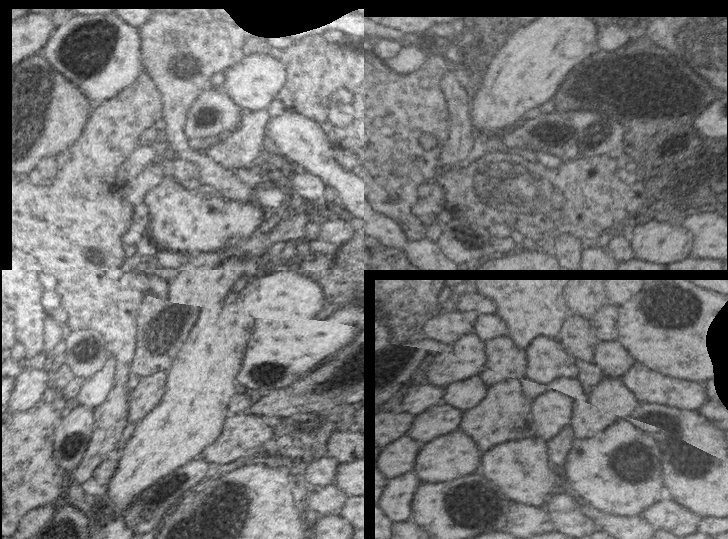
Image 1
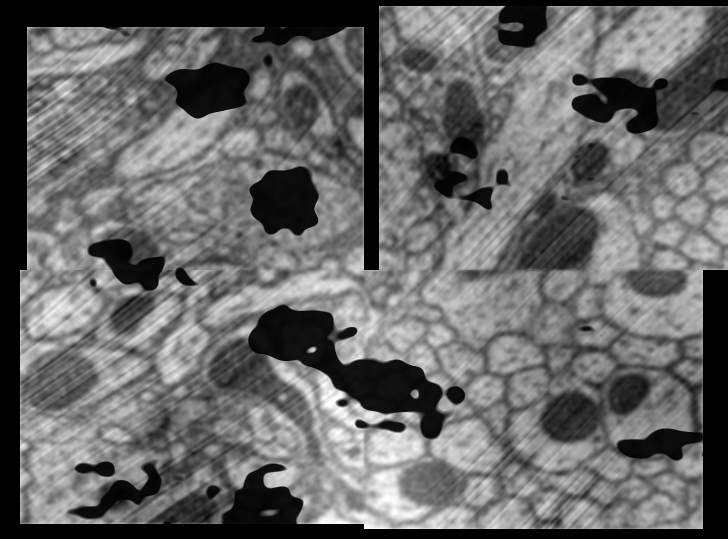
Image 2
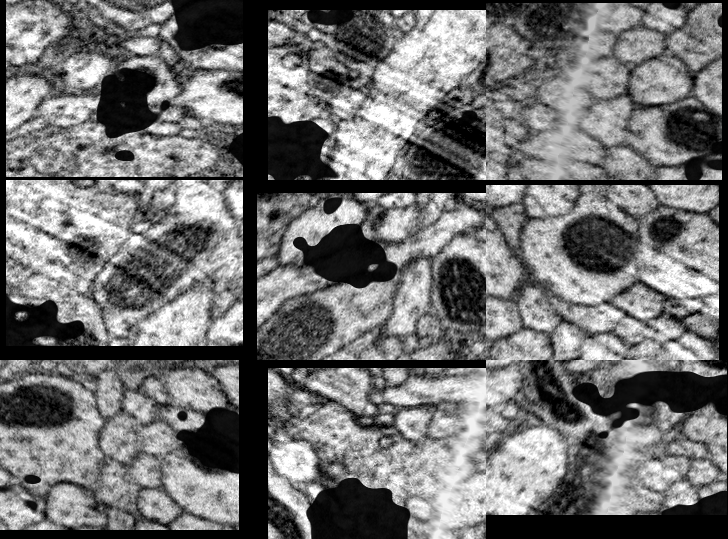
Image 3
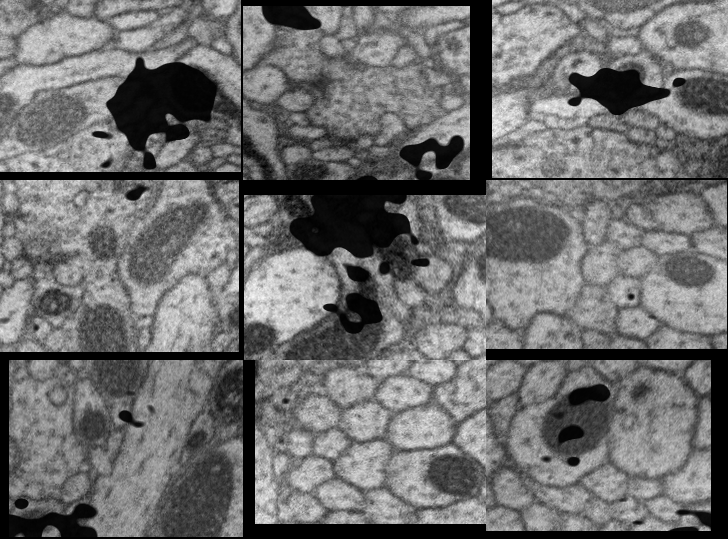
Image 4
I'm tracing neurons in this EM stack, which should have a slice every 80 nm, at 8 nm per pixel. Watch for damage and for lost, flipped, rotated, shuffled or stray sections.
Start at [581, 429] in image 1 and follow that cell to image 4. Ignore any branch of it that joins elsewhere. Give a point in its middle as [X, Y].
[541, 382]

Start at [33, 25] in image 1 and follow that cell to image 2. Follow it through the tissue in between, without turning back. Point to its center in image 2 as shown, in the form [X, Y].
[61, 311]

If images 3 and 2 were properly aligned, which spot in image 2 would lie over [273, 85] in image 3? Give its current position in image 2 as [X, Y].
[394, 168]

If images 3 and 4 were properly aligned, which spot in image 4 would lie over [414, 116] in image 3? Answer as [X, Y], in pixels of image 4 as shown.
[165, 467]

